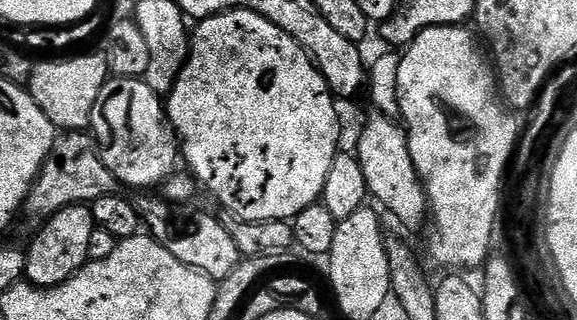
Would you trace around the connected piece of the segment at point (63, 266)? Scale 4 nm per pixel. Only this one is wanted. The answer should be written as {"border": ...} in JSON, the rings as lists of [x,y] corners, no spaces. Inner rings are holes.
{"border":[[[70,204],[50,216],[40,225],[41,233],[27,244],[24,279],[37,288],[54,288],[67,282],[67,278],[90,261],[89,247],[94,227],[93,209],[84,204]]]}

